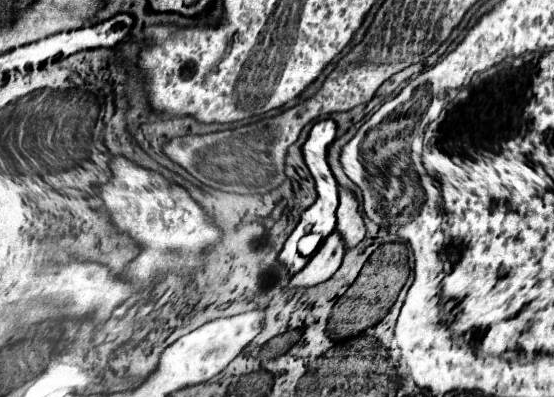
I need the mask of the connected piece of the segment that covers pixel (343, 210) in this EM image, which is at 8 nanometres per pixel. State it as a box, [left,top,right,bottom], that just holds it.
[336,186,366,248]

